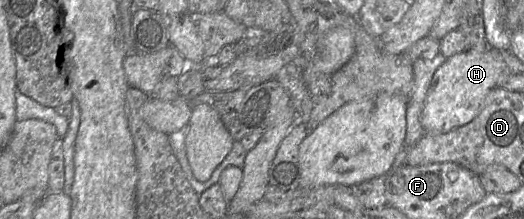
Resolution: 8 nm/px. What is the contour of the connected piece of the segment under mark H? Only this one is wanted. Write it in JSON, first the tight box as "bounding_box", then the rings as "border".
{"bounding_box":[421,47,504,134],"border":[[[488,47],[483,52],[466,49],[448,58],[434,74],[421,114],[425,134],[442,134],[471,122],[483,108],[488,93],[497,87],[504,70],[502,52]]]}

